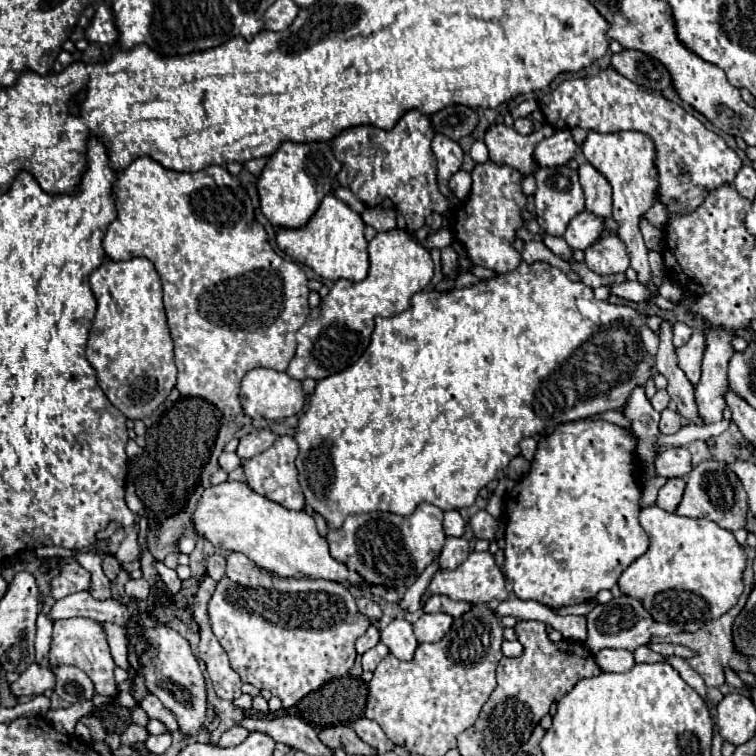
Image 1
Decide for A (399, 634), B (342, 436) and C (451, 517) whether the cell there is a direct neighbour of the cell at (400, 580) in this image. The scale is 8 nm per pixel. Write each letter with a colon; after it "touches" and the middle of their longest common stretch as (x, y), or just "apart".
A: apart
B: touches (389, 512)
C: touches (442, 525)

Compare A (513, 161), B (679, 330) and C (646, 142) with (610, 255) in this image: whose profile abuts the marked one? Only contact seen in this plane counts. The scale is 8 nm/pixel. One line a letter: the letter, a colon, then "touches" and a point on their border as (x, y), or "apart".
A: apart
B: apart
C: touches (626, 248)

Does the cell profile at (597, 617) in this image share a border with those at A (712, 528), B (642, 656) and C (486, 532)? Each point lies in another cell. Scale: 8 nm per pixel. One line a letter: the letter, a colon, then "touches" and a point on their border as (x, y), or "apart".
A: touches (642, 605)
B: touches (639, 646)
C: apart

